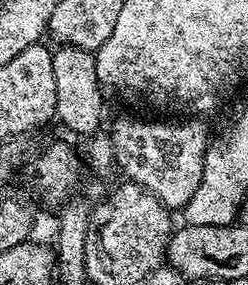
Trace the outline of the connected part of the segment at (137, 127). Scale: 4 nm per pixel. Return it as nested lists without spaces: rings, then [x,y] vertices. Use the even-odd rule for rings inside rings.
[[[121,117],[113,125],[111,138],[113,143],[116,168],[121,168],[121,173],[126,182],[138,185],[146,189],[155,199],[170,211],[184,210],[191,203],[191,197],[199,188],[203,179],[204,157],[211,144],[211,136],[205,130],[204,120],[189,119],[182,125],[168,125],[165,121],[132,121],[129,117]]]

